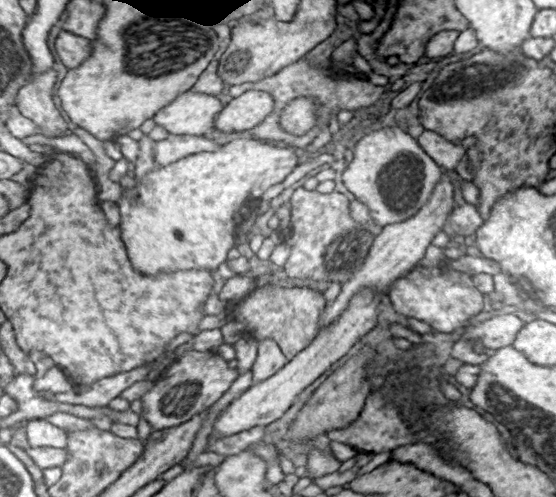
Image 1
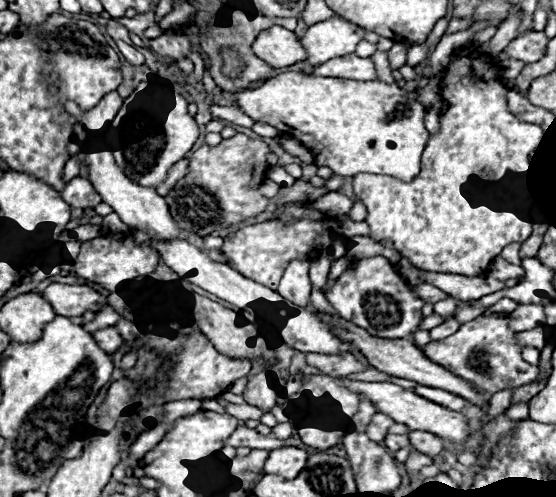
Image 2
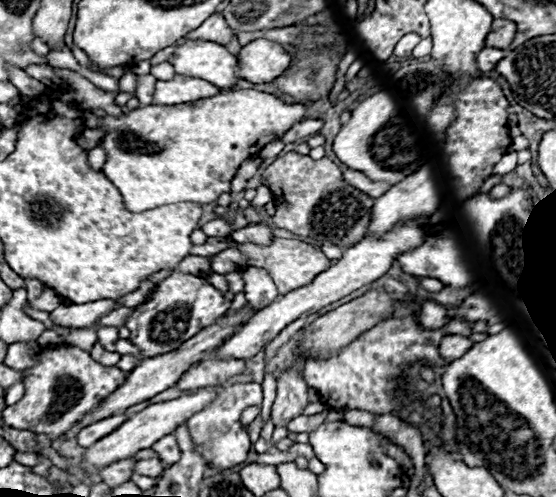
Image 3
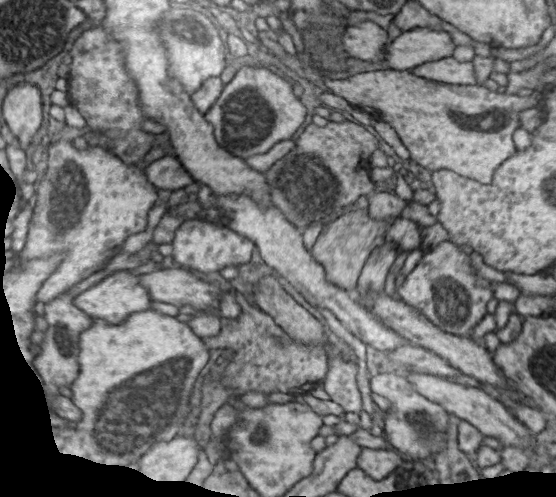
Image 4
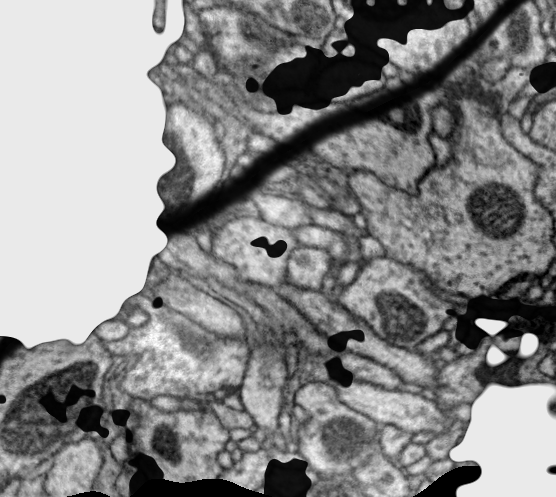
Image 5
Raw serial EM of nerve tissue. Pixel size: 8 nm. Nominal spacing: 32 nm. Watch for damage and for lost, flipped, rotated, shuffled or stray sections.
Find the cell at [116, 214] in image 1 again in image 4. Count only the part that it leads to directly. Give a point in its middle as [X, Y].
[522, 138]

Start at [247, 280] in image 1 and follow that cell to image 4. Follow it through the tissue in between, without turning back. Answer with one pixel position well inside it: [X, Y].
[423, 197]

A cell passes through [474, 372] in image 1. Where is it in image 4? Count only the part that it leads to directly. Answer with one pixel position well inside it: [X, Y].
[205, 326]

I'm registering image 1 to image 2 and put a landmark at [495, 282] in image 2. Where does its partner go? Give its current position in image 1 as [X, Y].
[66, 393]

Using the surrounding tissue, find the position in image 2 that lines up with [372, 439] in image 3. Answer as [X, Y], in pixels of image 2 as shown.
[169, 427]

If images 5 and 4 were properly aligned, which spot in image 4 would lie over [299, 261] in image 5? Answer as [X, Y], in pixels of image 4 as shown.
[375, 257]

